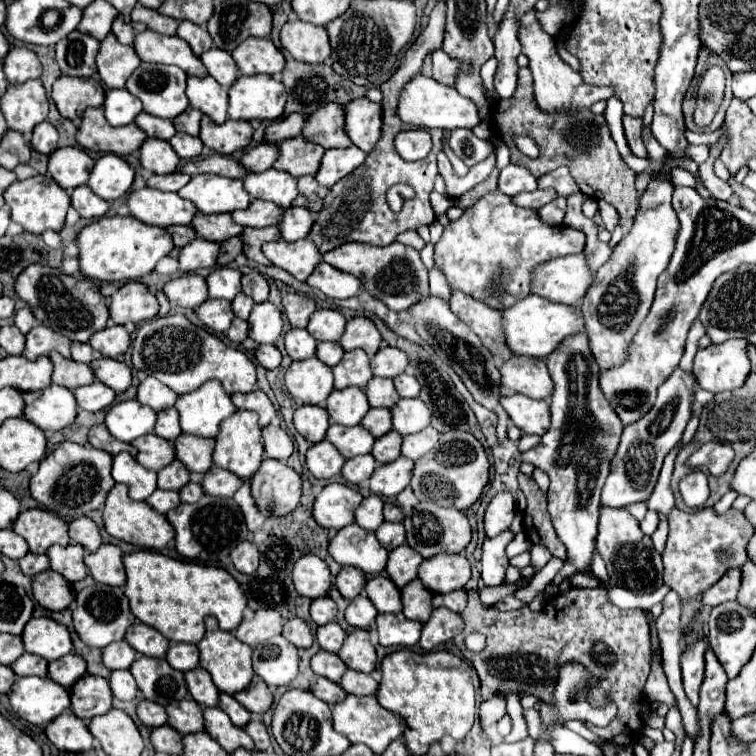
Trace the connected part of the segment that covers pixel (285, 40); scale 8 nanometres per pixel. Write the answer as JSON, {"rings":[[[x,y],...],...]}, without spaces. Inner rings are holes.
{"rings":[[[301,20],[287,22],[281,28],[281,44],[295,60],[305,64],[323,64],[331,56],[325,26],[307,24]]]}

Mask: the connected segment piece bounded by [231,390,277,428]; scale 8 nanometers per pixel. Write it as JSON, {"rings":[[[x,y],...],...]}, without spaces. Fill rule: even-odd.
{"rings":[[[251,390],[247,394],[233,394],[231,396],[235,408],[239,410],[253,410],[259,414],[259,426],[267,426],[273,418],[275,418],[275,406],[271,404],[271,400],[267,398],[267,394],[263,390]]]}

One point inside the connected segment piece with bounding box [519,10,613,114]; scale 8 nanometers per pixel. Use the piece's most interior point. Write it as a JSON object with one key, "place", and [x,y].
{"place":[558,87]}

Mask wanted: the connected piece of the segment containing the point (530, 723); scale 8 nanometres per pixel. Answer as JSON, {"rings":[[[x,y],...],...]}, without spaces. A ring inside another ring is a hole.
{"rings":[[[531,708],[531,710],[525,710],[525,718],[527,718],[527,728],[529,728],[529,734],[533,736],[533,738],[537,738],[539,736],[539,726],[541,726],[541,722],[539,722],[539,712],[535,710],[535,708]]]}

